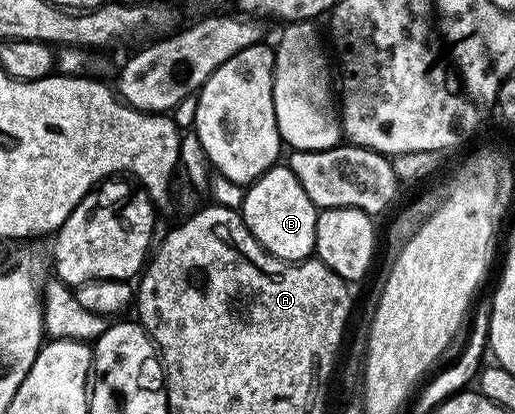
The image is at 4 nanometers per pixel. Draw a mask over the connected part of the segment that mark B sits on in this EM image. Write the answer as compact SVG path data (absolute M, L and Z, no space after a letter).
M287 166L268 168L253 184L247 185L245 192L248 193L242 207L244 225L268 255L295 262L309 259L315 253L318 209L310 198L306 198L302 182L294 178Z

